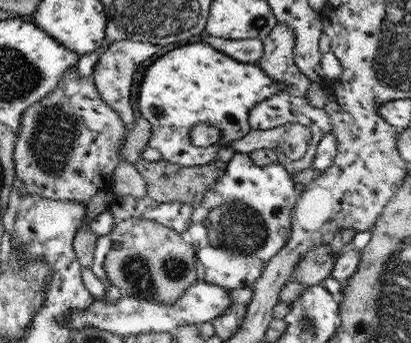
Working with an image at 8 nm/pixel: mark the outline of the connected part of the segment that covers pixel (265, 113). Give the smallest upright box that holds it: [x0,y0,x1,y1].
[246,23,331,175]

